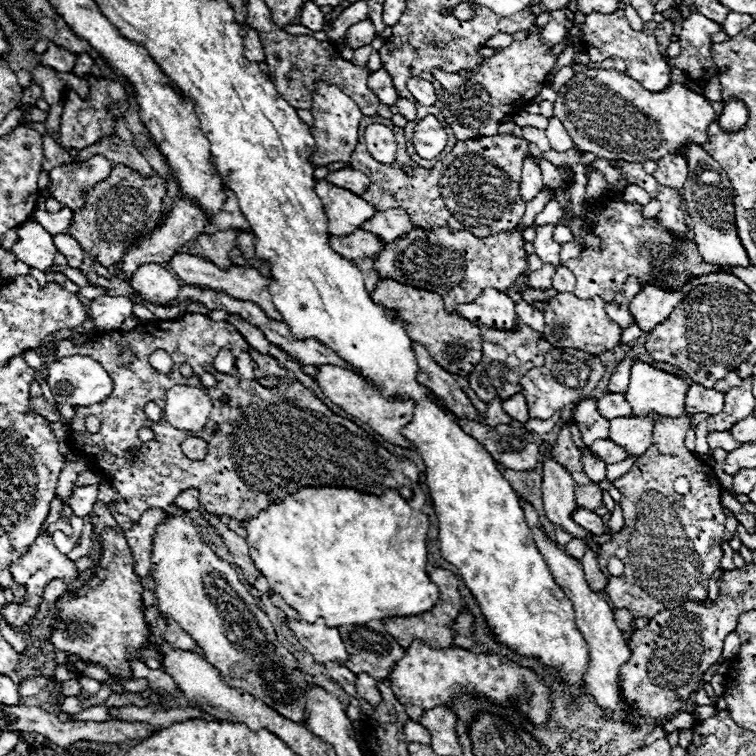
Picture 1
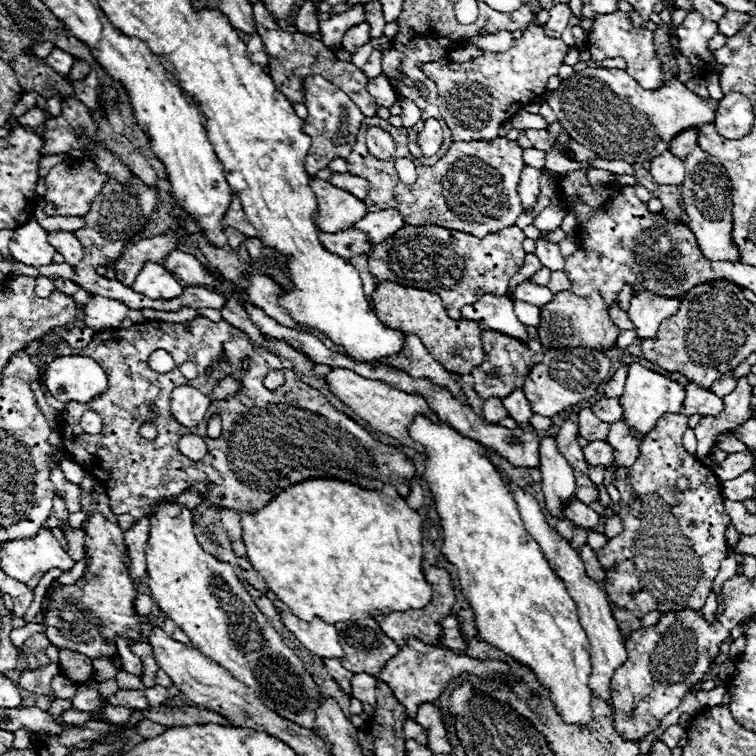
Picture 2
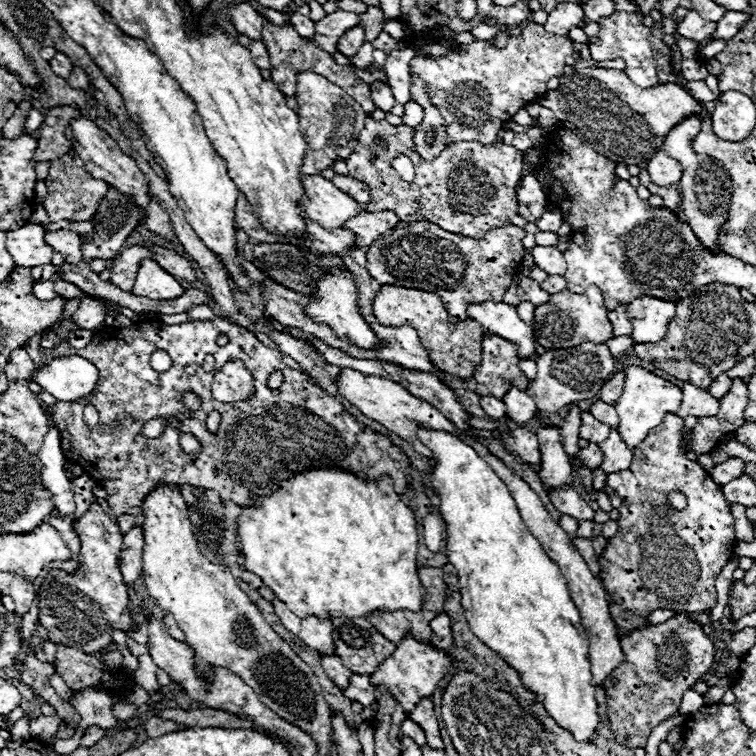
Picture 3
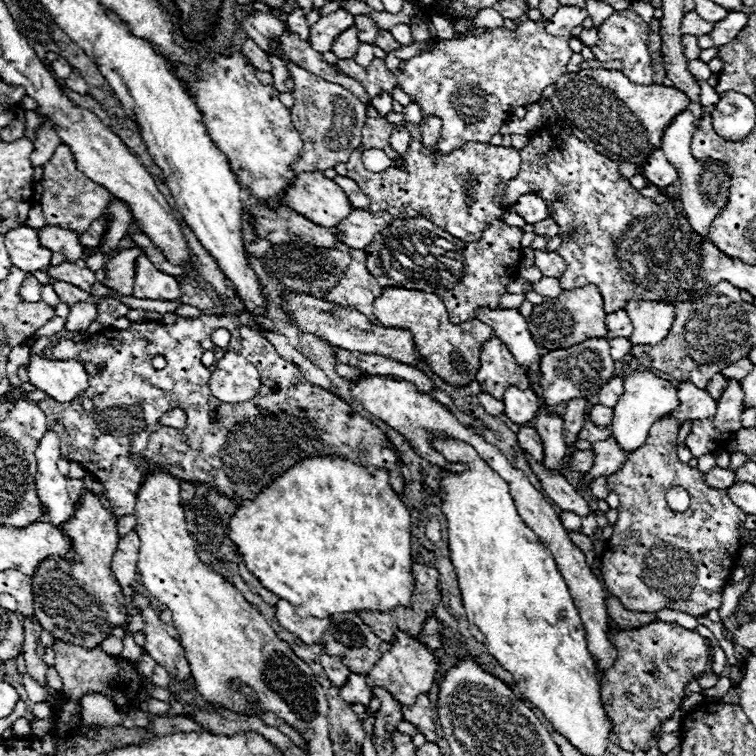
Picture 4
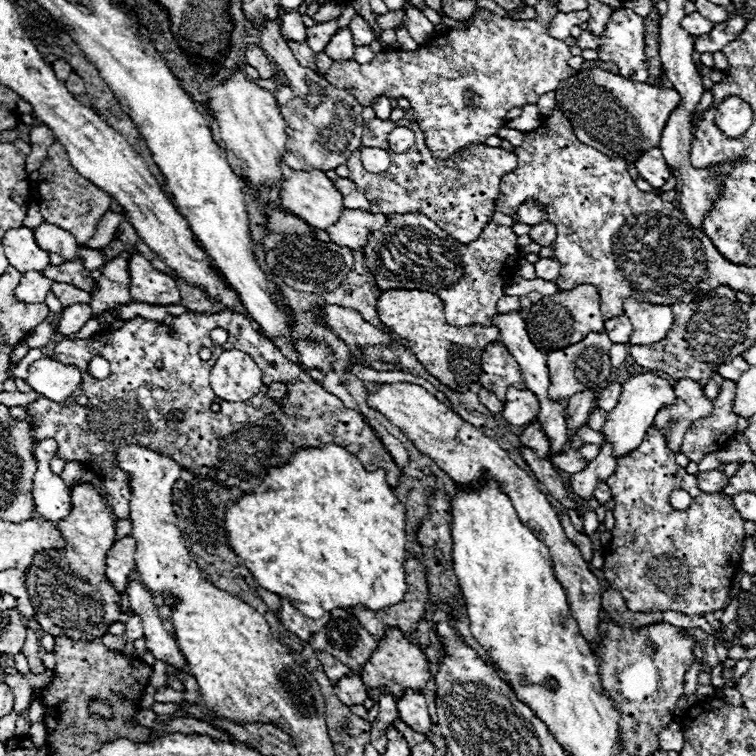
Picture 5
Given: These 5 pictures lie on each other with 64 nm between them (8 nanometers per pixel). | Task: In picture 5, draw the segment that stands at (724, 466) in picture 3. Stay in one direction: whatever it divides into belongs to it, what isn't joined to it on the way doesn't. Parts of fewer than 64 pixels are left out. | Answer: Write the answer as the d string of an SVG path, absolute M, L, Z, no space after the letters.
M710 470L698 474L698 484L704 492L722 492L728 486L728 476L722 470Z

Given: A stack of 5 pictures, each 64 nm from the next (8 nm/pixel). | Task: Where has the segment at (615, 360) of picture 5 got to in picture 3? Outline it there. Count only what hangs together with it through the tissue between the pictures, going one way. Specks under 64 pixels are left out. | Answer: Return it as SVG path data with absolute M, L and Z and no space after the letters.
M616 336L616 338L612 338L610 342L606 342L608 344L608 348L610 348L610 352L616 356L616 354L620 354L620 352L624 352L624 350L628 350L630 346L634 346L634 342L632 342L632 336Z

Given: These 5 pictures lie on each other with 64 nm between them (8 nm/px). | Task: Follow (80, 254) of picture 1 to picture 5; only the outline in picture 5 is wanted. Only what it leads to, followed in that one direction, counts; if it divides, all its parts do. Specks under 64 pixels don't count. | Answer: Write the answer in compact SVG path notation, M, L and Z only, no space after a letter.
M44 222L38 228L34 228L34 236L36 236L36 242L40 244L40 248L44 248L46 252L56 252L64 260L76 260L78 258L80 246L76 244L74 236L68 230L62 230L54 224Z

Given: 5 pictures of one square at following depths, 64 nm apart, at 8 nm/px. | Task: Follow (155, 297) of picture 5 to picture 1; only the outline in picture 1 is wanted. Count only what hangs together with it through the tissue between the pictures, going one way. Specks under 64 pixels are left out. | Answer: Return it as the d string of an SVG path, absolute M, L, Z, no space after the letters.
M148 262L148 264L142 264L132 280L130 280L130 286L148 302L154 302L154 304L168 304L172 300L176 300L178 292L180 292L180 284L178 280L174 278L172 272L168 272L166 268L154 264L154 262Z

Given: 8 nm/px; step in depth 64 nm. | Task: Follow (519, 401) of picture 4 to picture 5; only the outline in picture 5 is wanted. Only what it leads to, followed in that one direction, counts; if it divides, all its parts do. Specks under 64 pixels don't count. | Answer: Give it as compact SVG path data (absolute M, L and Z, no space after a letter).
M508 388L504 410L502 410L506 422L514 426L526 426L536 418L539 410L540 404L534 392Z

